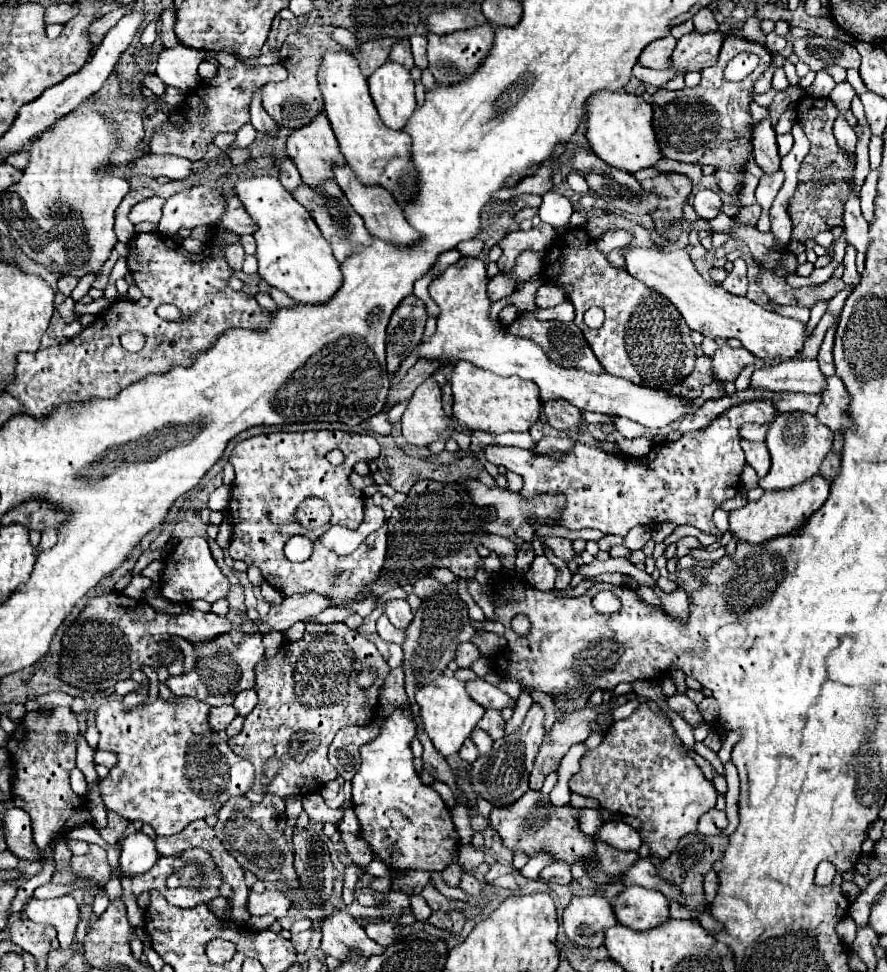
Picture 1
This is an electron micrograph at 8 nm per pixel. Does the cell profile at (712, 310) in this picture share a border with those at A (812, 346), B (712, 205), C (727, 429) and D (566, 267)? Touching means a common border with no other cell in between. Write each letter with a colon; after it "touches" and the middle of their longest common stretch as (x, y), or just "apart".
A: touches (803, 346)
B: apart
C: apart
D: touches (661, 295)

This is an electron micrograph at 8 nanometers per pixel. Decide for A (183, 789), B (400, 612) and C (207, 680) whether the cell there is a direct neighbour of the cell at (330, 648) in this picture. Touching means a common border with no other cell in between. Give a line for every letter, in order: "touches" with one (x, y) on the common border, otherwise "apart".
A: touches (243, 758)
B: apart
C: touches (255, 672)

